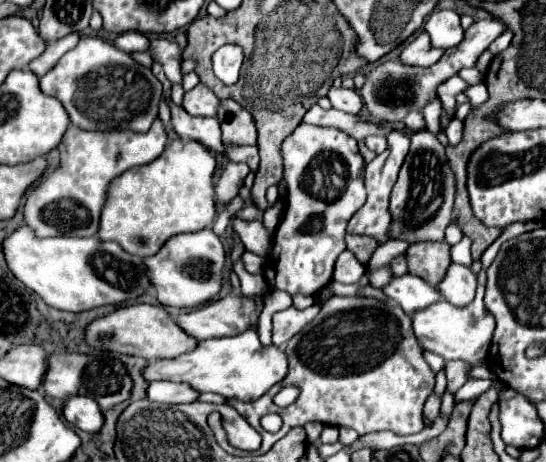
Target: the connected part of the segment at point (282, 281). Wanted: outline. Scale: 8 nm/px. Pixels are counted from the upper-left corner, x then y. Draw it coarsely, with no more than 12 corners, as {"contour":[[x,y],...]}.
{"contour":[[284,139],[286,213],[264,277],[316,295],[364,205],[358,141]]}

